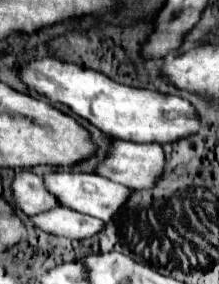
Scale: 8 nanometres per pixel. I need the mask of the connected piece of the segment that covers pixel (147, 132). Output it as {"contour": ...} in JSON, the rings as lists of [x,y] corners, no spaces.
{"contour":[[[35,59],[17,69],[21,79],[35,91],[47,95],[51,101],[65,103],[77,115],[91,121],[103,133],[115,139],[129,139],[133,143],[175,143],[201,133],[203,121],[195,107],[177,95],[163,95],[149,89],[133,89],[119,85],[99,71],[83,69],[79,65],[57,59]]]}

